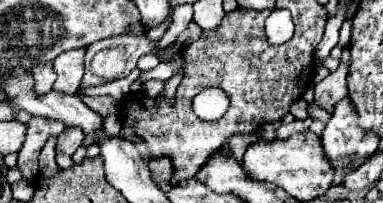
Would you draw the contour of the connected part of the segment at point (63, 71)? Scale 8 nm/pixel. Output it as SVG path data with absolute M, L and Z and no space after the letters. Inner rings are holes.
M84 48L60 54L54 60L54 70L58 74L54 90L60 90L64 94L76 94L84 76Z

